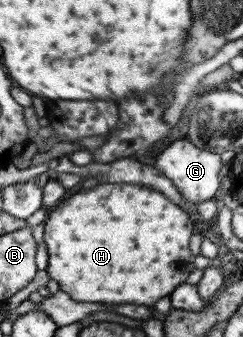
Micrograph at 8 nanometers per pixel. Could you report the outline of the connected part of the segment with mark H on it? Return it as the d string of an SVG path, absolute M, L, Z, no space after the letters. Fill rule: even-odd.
M128 183L96 185L60 201L60 205L46 216L43 242L48 249L48 261L45 270L48 278L58 283L60 291L70 295L74 301L132 303L148 307L160 297L168 296L195 270L188 249L188 240L195 226L191 214L156 191Z

